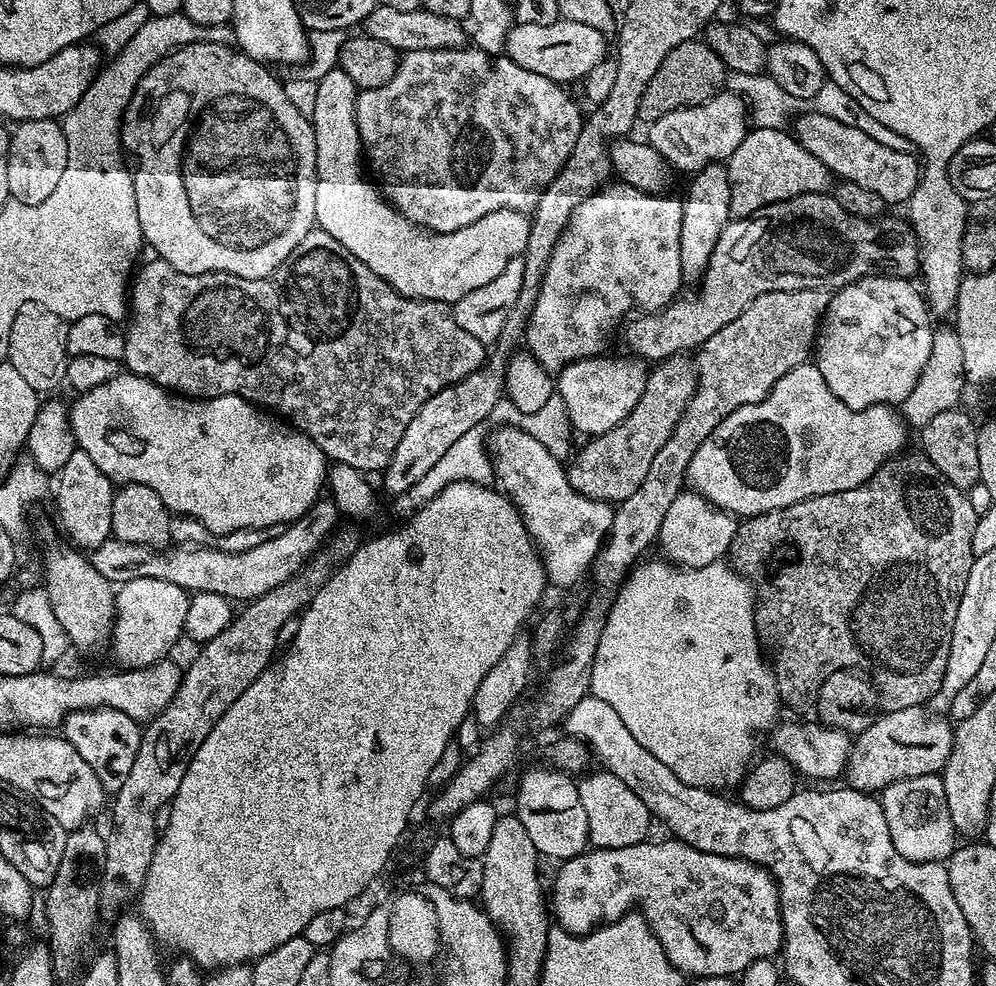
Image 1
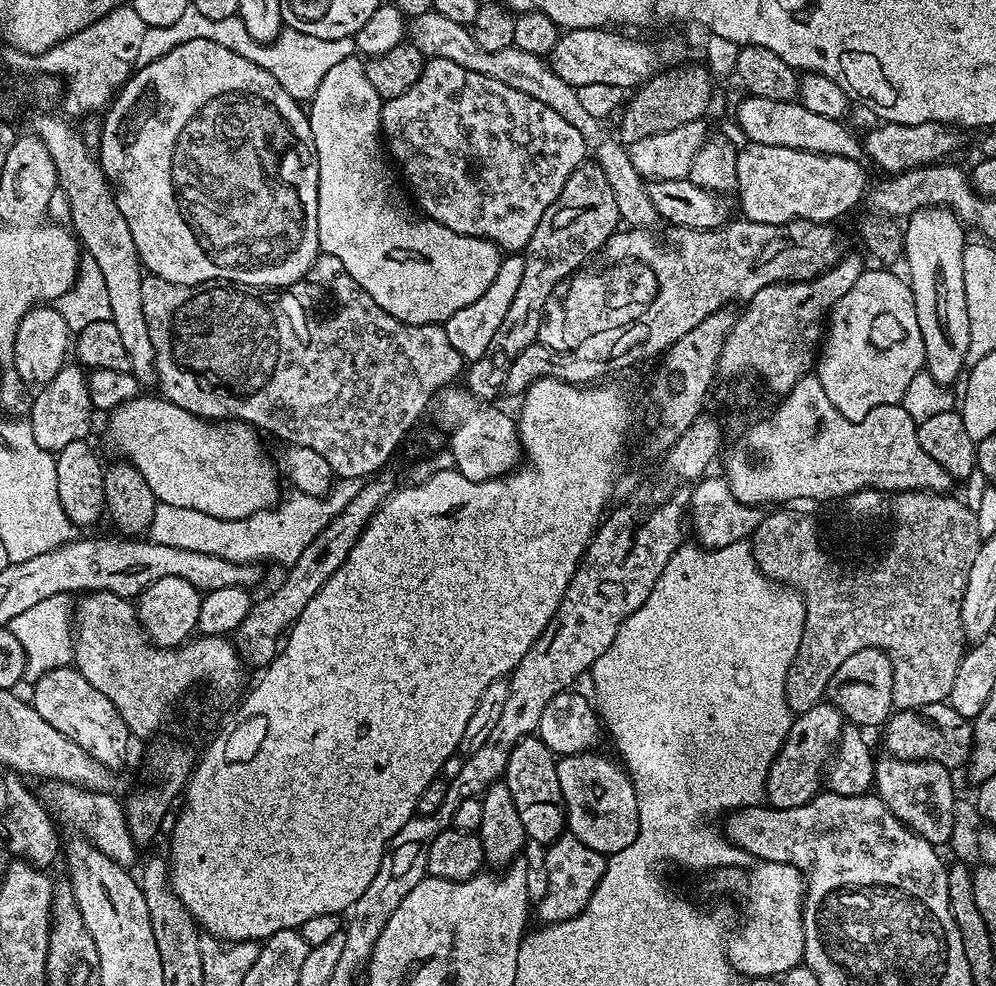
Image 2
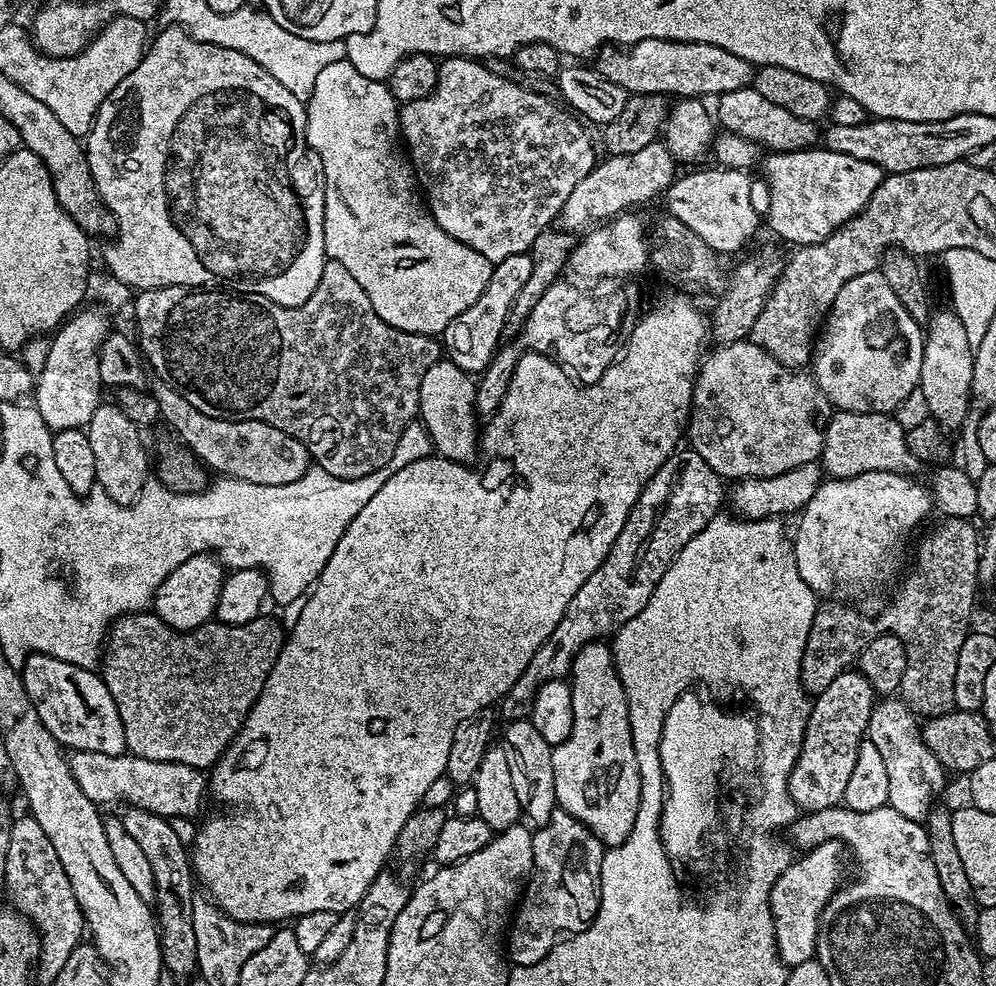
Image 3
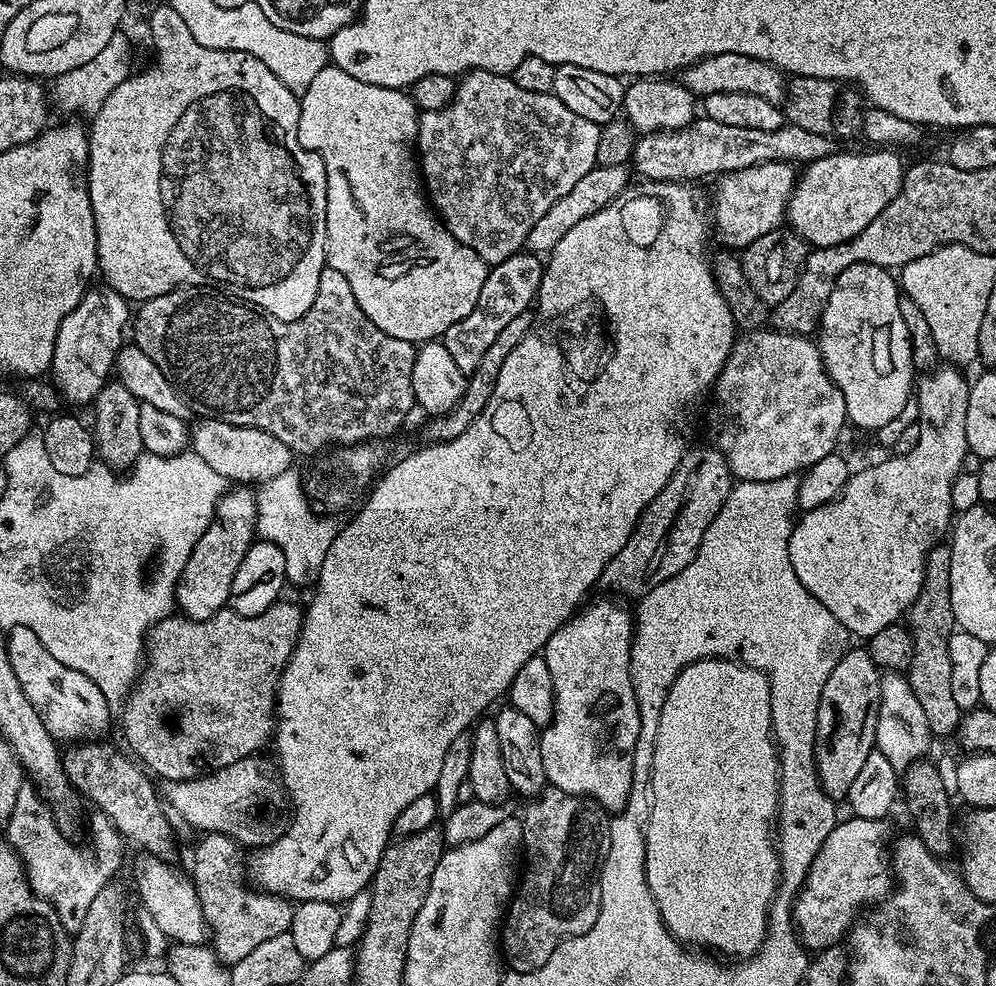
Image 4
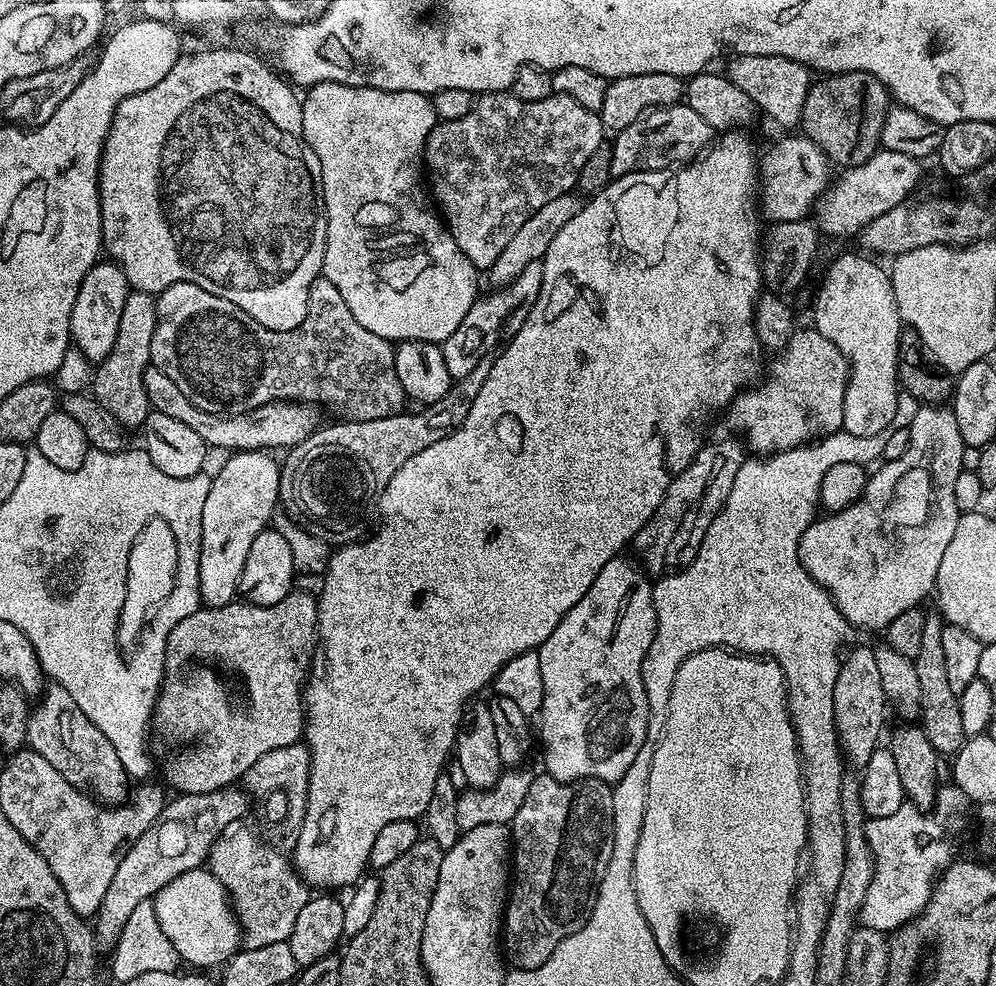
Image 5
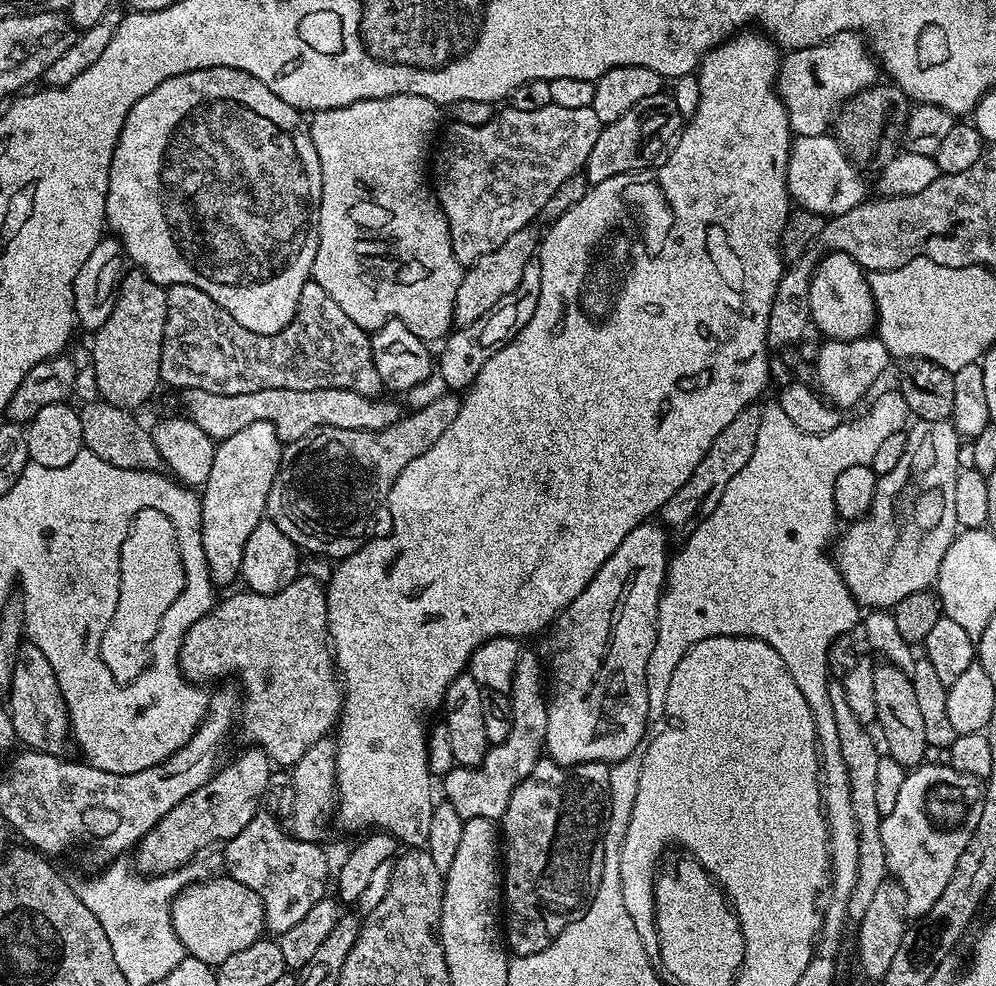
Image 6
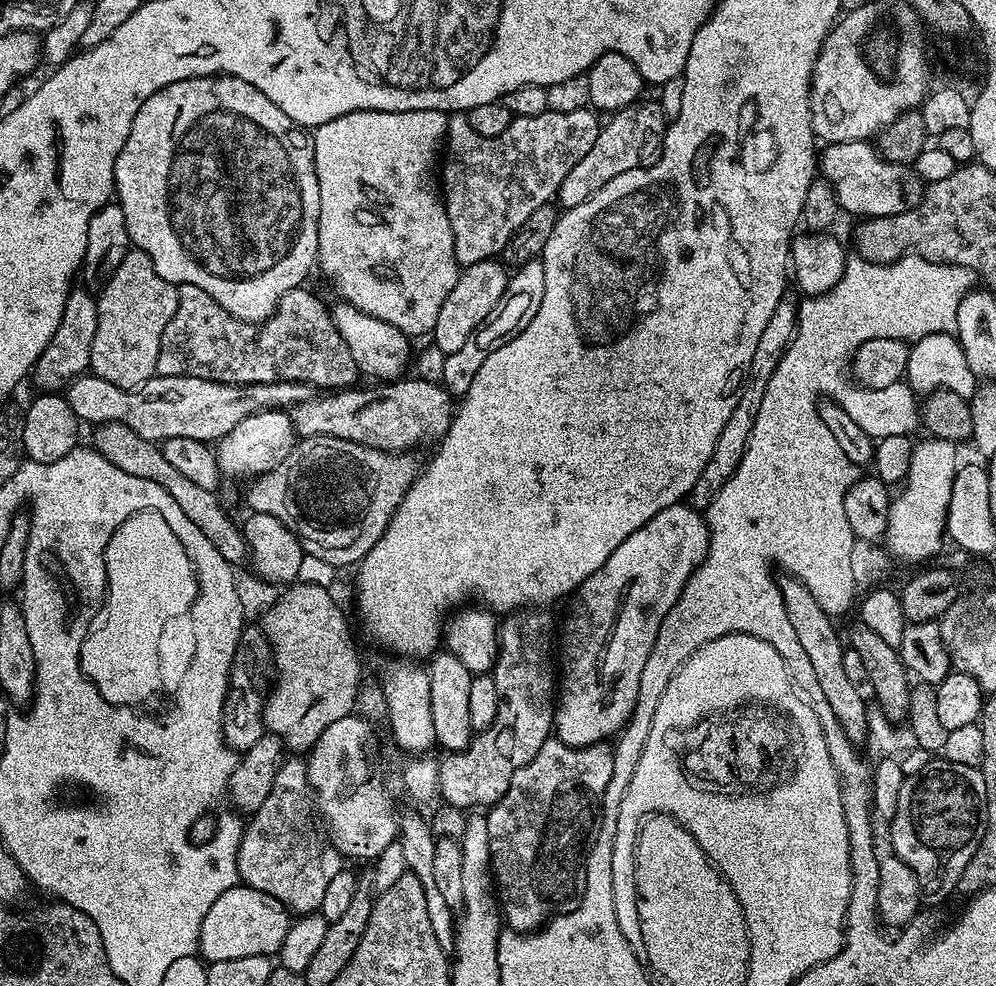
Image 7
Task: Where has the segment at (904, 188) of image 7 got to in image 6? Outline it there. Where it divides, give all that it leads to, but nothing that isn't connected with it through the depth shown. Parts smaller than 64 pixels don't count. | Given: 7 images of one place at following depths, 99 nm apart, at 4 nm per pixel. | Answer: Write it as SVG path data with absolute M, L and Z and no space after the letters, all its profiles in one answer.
M835 135L796 136L792 142L786 182L791 203L814 214L829 218L845 214L865 202L868 188L864 185L861 169L852 163Z

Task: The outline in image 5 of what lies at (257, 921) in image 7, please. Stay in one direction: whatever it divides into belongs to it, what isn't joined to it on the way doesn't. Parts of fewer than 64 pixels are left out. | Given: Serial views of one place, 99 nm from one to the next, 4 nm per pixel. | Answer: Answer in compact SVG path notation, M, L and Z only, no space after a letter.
M207 867L178 874L174 882L162 886L151 903L156 911L156 924L162 926L179 959L193 969L208 970L204 968L212 968L215 964L223 966L241 947L240 923L232 910L232 901L227 890Z

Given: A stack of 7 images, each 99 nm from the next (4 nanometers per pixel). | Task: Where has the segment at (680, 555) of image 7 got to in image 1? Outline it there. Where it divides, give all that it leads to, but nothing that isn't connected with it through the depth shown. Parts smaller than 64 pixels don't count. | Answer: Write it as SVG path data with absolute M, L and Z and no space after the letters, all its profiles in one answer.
M603 770L589 771L578 783L578 798L586 810L588 839L592 848L625 848L645 843L649 839L648 827L654 824L654 817L648 813L642 798L614 774Z

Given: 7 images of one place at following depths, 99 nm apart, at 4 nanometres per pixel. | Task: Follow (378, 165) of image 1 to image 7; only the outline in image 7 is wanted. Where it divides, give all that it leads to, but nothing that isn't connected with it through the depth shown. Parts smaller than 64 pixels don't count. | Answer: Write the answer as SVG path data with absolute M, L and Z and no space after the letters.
M583 108L582 110L570 110L569 112L543 112L542 114L534 114L533 116L518 116L512 119L510 126L506 126L506 130L502 130L502 134L498 134L498 138L482 138L482 134L474 134L474 130L470 130L470 122L467 115L456 114L448 121L448 134L446 137L446 152L448 148L448 157L442 160L442 195L444 198L444 209L450 218L450 230L454 234L454 254L456 255L456 263L461 266L467 266L474 262L482 262L499 257L506 245L510 242L510 238L518 230L518 226L522 226L522 222L526 222L526 218L530 218L530 214L534 214L534 210L538 210L538 206L549 203L559 193L562 182L566 178L566 174L570 174L570 170L574 170L574 166L578 166L578 162L582 162L590 146L594 146L594 138L598 138L602 124L598 119L595 111Z

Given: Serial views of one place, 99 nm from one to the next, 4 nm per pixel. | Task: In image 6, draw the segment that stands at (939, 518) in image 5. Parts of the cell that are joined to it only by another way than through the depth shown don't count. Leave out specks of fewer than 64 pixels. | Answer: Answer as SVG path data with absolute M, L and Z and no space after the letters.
M916 420L913 428L907 429L908 441L906 442L906 454L902 454L902 458L898 461L898 466L894 466L894 470L890 470L890 474L879 477L874 490L874 502L870 506L867 516L863 520L854 520L847 525L848 528L839 533L838 539L834 544L834 559L836 568L842 574L842 578L846 582L846 586L850 590L850 594L855 598L857 604L864 610L891 610L896 607L898 602L902 602L902 598L910 598L910 594L918 594L919 592L927 592L935 585L939 577L939 567L942 566L947 548L958 533L958 525L956 515L954 514L954 482L959 474L962 461L960 461L960 443L962 437L956 431L956 425L946 421L930 422L929 420Z

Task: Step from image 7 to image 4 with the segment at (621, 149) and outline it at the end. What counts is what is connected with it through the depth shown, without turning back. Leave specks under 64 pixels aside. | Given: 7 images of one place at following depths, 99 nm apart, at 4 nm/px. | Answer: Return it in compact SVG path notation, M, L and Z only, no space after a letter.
M707 118L693 119L685 128L653 130L641 135L632 152L631 163L646 180L679 180L697 182L703 176L719 177L725 172L746 170L746 166L762 166L762 162L787 162L793 166L807 166L837 151L832 136L813 134L785 122L780 129L756 130L749 127L728 126Z

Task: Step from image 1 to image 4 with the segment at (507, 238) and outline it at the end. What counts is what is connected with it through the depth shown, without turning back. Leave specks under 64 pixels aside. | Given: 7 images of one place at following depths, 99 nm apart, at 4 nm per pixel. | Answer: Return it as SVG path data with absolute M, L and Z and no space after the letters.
M338 66L323 68L314 82L310 82L310 90L306 90L304 96L299 97L300 117L298 118L298 142L309 152L317 152L326 166L326 234L328 235L328 250L326 253L327 267L338 270L346 282L350 282L350 290L354 290L354 298L358 298L358 306L362 306L362 312L378 330L386 330L390 338L402 338L414 345L443 337L444 332L454 322L466 318L470 310L478 302L478 294L482 294L482 282L486 282L489 265L470 246L458 242L450 234L443 220L436 215L424 186L422 173L418 167L417 157L414 155L413 145L416 143L418 126L420 125L420 112L415 100L407 91L399 88L387 88L386 86L374 86L365 80L354 78L346 70Z

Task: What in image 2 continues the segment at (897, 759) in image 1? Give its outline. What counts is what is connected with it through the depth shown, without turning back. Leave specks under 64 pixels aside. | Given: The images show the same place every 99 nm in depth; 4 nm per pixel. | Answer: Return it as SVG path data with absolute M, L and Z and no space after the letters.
M947 702L893 711L887 724L883 725L883 732L887 755L897 756L899 760L933 760L951 770L967 765L972 755L972 721L962 718L962 714L958 714L958 710L951 708Z

